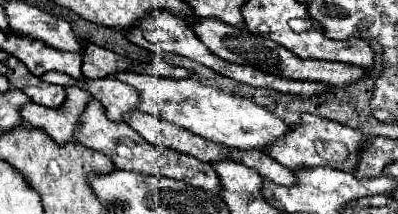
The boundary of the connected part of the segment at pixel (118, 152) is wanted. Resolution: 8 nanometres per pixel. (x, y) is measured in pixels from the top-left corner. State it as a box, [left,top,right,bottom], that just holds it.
[76,99,222,193]

